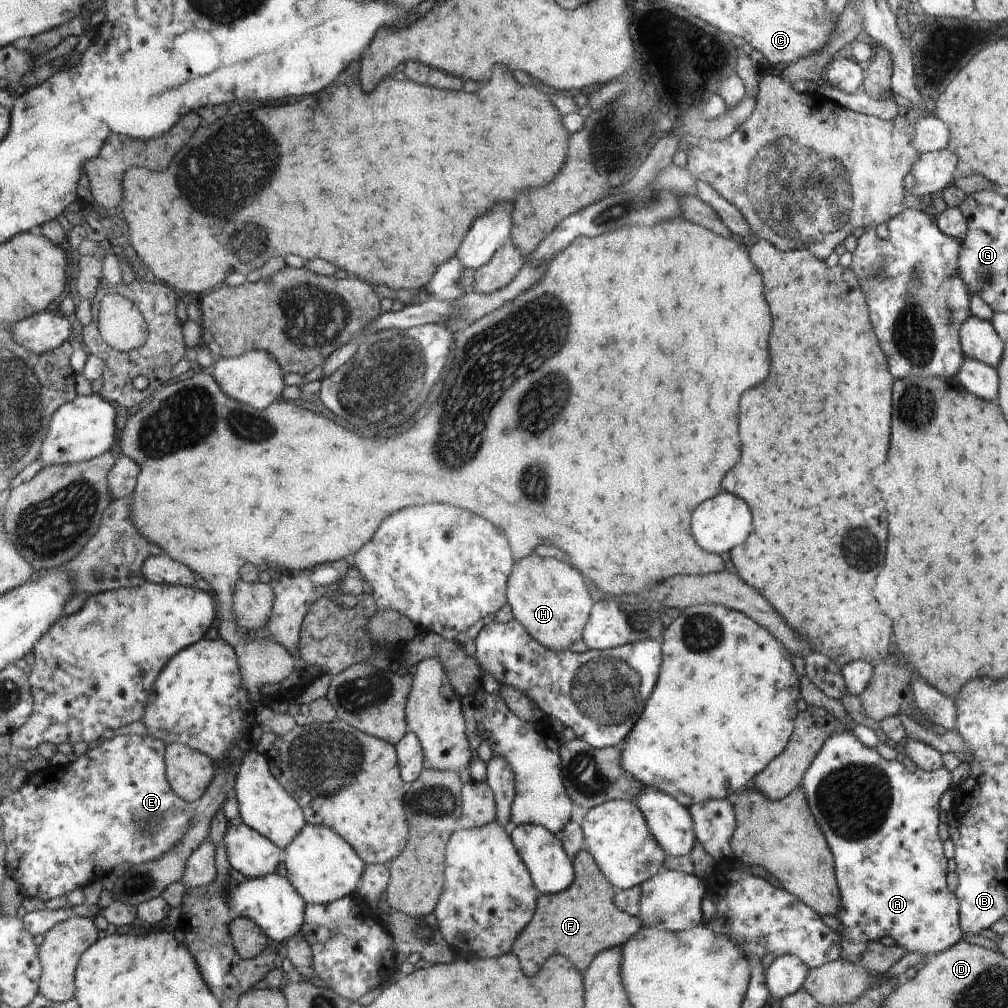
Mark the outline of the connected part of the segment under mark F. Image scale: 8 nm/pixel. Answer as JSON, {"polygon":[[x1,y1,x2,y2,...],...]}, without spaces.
{"polygon":[[586,848,574,855,572,861,576,880,562,893,540,896,532,920,512,945,511,952,522,960,522,966,526,966,526,974,530,976,538,974,542,964,554,954,564,954,584,972,598,953,621,947,630,937,636,937,643,927,639,917,614,906,612,883]]}

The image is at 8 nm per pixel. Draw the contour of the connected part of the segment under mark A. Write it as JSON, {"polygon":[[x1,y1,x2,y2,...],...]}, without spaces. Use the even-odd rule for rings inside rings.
{"polygon":[[852,730,841,731,834,734,834,738,830,738,830,742,826,742,826,750,822,750,822,754,818,755,818,762,814,762,814,766,810,767,810,774,806,774,806,782,801,782,800,786,805,791,808,798,810,810,814,810,814,818,818,818,818,822,822,822,822,830,826,834,828,846,832,851,833,857,836,859,835,877,841,892,841,908,838,910,838,919,840,920,840,935,844,941,844,951,841,957,852,964,860,964,862,960,861,946,867,943,880,941,884,936,890,936,898,946,905,948,905,952,920,952,927,956,933,956,948,950,952,945,962,938,961,928,961,908,960,900,956,894,952,894,946,888,946,856,942,852,942,842,938,838,938,826,940,826,940,818,938,818,938,800,940,796,952,788,950,786,950,772,942,767,938,770,926,771,917,768,914,772,908,772,897,759,884,760,878,753,876,748,870,748,861,742]]}

